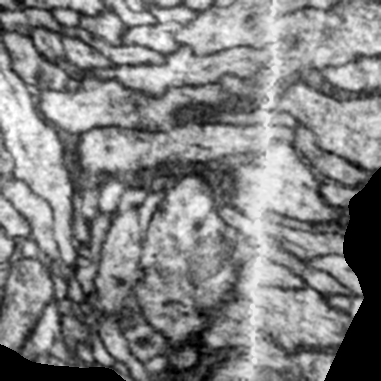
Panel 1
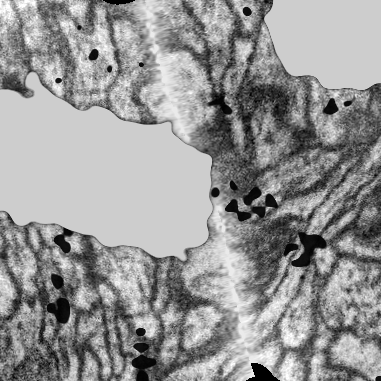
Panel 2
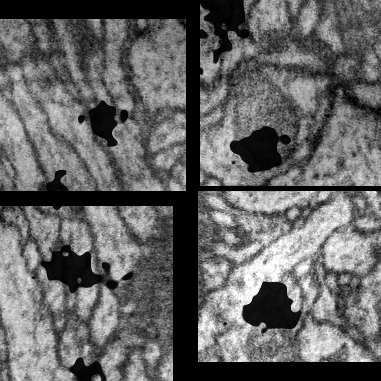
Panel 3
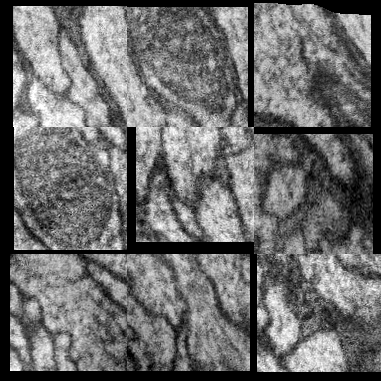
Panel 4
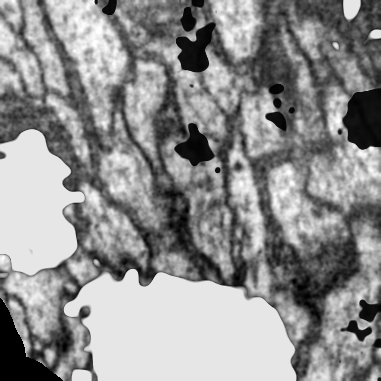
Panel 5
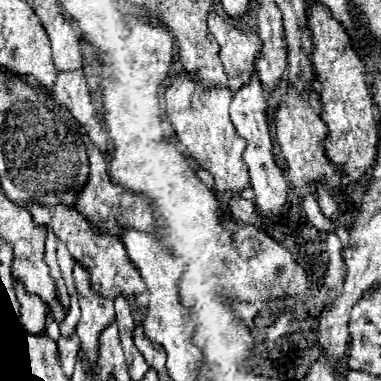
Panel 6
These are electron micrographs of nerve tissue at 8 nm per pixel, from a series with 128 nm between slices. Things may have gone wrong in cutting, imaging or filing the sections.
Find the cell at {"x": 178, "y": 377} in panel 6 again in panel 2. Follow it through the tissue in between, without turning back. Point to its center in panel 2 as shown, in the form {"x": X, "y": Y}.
{"x": 122, "y": 258}

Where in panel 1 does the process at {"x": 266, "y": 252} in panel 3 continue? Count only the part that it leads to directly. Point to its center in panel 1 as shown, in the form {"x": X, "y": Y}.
{"x": 38, "y": 156}

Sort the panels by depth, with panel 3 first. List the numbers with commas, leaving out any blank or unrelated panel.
3, 1, 2, 6, 5, 4

